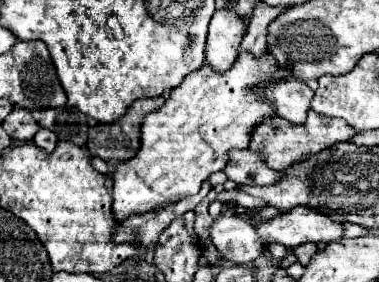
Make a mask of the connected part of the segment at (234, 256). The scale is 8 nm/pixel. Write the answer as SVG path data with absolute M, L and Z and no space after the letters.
M234 216L216 218L210 224L208 234L222 258L232 264L252 262L264 250L262 238L254 234L254 228L246 220L238 220Z

